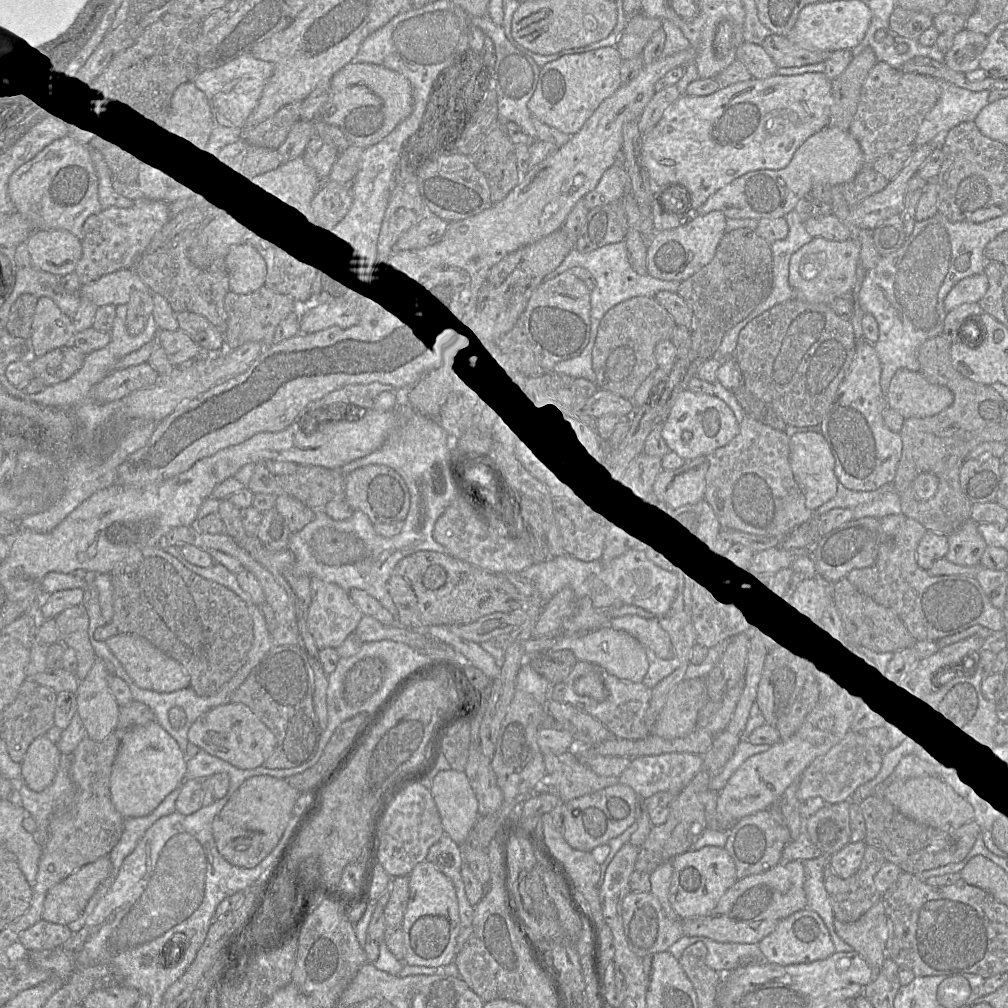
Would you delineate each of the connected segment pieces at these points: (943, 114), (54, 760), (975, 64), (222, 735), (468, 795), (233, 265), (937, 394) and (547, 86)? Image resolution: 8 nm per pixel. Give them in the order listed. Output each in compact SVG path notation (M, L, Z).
M937 79L941 95L935 106L925 115L913 143L919 147L940 141L946 133L962 122L975 121L989 102L988 90L970 91Z
M47 735L36 738L21 762L22 776L28 787L36 792L45 790L53 782L62 753Z
M964 29L954 35L952 47L944 54L943 62L956 72L971 72L980 68L981 54L986 45L986 35Z
M229 702L203 713L191 725L188 740L240 769L254 769L264 765L276 748L276 738L272 731L243 703Z
M440 771L432 780L431 795L444 833L463 844L479 818L478 801L464 772Z
M251 241L232 245L223 262L232 292L247 294L264 285L266 262Z
M900 369L890 382L886 399L888 407L907 419L934 416L948 408L953 403L954 396L947 387L929 383L919 371Z
M616 46L563 55L541 67L535 91L527 104L528 109L545 124L574 135L598 106L622 85L622 62Z

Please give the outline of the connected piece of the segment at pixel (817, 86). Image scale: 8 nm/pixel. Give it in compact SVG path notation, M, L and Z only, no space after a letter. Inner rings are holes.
M804 73L794 76L775 74L765 79L752 78L748 81L721 86L719 90L707 96L691 96L688 94L680 96L678 100L665 110L662 118L652 130L641 134L641 161L642 166L647 170L649 178L652 181L654 199L657 199L658 191L663 190L666 186L679 185L681 189L675 189L676 192L682 195L678 200L678 206L688 205L688 207L685 210L672 208L670 211L694 216L696 215L697 209L699 209L712 194L733 180L756 170L780 170L785 168L790 163L796 150L810 136L828 127L831 107L831 87L832 81L829 80L824 73Z

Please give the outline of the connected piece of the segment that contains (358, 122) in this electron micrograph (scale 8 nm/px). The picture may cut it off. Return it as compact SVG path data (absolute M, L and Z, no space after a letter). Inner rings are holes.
M351 61L332 78L329 99L318 118L337 126L351 145L368 148L380 142L413 111L409 80L384 66Z

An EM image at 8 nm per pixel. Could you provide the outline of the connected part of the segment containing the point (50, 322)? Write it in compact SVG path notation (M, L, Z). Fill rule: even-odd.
M51 298L37 299L30 335L36 357L70 344L75 333L72 319Z

